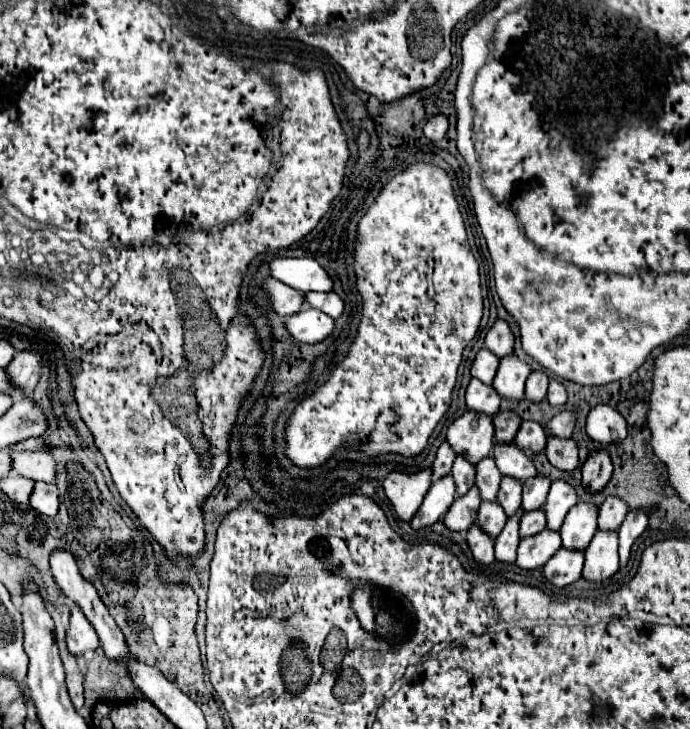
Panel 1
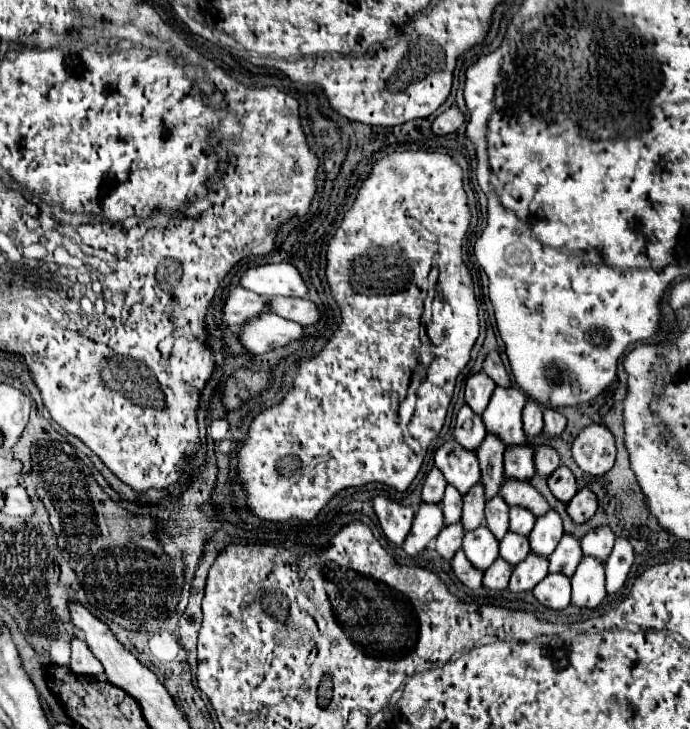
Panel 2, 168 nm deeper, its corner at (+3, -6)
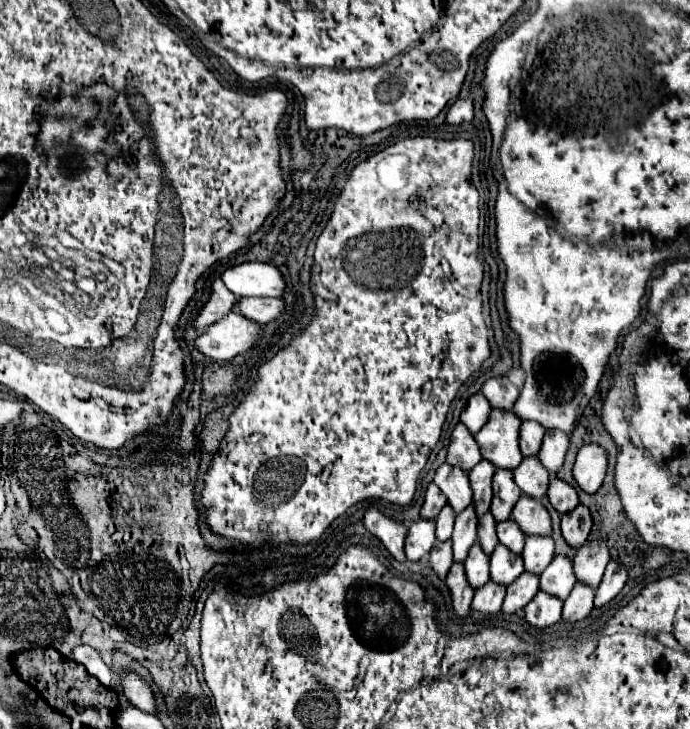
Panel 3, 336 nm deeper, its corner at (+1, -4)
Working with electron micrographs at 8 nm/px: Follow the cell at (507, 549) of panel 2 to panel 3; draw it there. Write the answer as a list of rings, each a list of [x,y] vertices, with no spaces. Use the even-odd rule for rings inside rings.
[[[499,543],[491,555],[491,581],[501,583],[501,585],[509,585],[521,573],[523,573],[521,555],[509,553],[509,549],[505,549],[505,545]]]

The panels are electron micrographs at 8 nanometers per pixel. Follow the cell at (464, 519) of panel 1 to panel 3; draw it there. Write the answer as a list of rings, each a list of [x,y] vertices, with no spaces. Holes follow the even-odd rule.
[[[439,541],[433,549],[431,549],[431,559],[429,559],[429,565],[435,569],[435,573],[445,579],[451,565],[453,565],[453,543],[451,541]]]

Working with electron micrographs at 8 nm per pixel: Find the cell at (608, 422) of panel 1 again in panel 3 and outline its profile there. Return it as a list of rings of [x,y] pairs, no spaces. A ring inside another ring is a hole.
[[[597,443],[583,445],[577,453],[577,461],[573,467],[573,475],[579,487],[587,493],[595,493],[601,487],[605,473],[607,473],[607,451]]]

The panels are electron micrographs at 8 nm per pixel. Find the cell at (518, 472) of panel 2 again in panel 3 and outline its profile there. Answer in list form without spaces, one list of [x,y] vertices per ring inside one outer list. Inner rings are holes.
[[[497,469],[493,477],[493,501],[491,501],[491,509],[497,521],[503,521],[505,517],[511,515],[511,509],[517,503],[519,495],[521,489],[517,489],[517,483],[513,481],[513,471]]]

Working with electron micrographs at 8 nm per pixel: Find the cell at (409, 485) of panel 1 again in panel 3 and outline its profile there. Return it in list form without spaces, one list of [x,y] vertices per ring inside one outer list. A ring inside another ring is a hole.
[[[371,505],[365,511],[365,527],[377,537],[381,539],[381,543],[389,549],[389,553],[397,559],[397,561],[405,561],[405,537],[407,537],[407,525],[401,521],[391,519],[389,515],[381,513],[375,505]]]

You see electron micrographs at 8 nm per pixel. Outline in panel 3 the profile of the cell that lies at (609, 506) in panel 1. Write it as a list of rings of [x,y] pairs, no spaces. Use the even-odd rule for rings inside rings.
[[[587,541],[585,545],[581,545],[573,557],[577,581],[597,587],[601,583],[609,559],[611,557],[609,549],[605,547],[605,541]]]

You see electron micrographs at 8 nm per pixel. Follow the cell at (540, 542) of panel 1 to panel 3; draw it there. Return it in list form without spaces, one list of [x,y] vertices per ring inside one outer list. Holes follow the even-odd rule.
[[[521,573],[521,577],[517,577],[517,581],[513,581],[513,585],[507,585],[507,595],[503,601],[503,611],[505,613],[515,613],[519,609],[523,609],[539,591],[537,585],[537,577],[535,573]]]

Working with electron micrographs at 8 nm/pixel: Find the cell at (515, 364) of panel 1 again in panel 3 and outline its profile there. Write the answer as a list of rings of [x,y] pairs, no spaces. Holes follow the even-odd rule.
[[[491,409],[489,421],[475,435],[483,459],[495,467],[515,469],[523,455],[519,449],[519,427],[521,419],[511,409]]]

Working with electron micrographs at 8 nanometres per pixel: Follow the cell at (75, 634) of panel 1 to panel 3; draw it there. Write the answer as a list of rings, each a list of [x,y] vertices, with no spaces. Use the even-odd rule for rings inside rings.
[[[79,645],[77,649],[73,649],[73,661],[85,665],[85,669],[87,669],[93,677],[97,677],[105,687],[111,685],[111,669],[101,661],[99,653],[97,653],[93,647],[89,647],[89,645]]]

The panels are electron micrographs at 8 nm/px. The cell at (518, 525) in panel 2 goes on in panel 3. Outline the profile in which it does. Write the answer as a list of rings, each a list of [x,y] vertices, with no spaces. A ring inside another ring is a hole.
[[[511,517],[507,521],[497,523],[497,537],[499,537],[499,543],[507,545],[515,553],[521,553],[521,549],[525,545],[525,533],[521,533],[521,529],[517,529],[517,523]]]

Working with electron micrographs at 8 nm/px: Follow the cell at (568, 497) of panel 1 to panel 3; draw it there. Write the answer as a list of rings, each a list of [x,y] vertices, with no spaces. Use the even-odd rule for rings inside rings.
[[[527,537],[521,555],[525,561],[525,571],[543,573],[543,569],[555,557],[555,541],[553,537]]]

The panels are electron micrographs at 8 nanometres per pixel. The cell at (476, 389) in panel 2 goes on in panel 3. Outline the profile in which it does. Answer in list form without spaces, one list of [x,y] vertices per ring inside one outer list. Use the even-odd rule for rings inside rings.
[[[479,391],[479,393],[475,393],[475,395],[469,397],[467,407],[465,407],[463,413],[461,413],[461,421],[463,421],[463,423],[469,427],[469,431],[475,435],[475,433],[485,425],[487,417],[489,417],[489,411],[491,411],[491,405],[489,405],[487,397]]]

